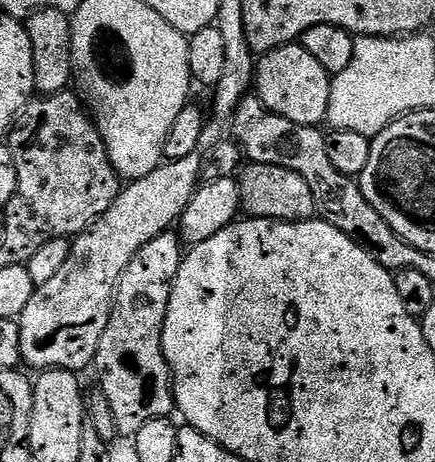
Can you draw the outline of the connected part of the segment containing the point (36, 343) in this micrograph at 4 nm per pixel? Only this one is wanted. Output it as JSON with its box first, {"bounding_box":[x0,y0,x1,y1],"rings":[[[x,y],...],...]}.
{"bounding_box":[20,153,201,372],"rings":[[[199,153],[187,154],[182,160],[165,161],[144,178],[129,181],[104,216],[72,242],[72,254],[66,264],[62,264],[62,268],[50,280],[46,280],[46,284],[36,287],[34,296],[30,296],[30,304],[26,304],[20,313],[20,356],[25,367],[33,366],[36,372],[84,372],[87,366],[89,369],[95,363],[98,340],[102,340],[102,332],[106,332],[106,324],[112,315],[112,304],[116,301],[116,285],[120,282],[126,264],[130,264],[130,260],[134,260],[134,256],[138,256],[140,249],[150,244],[150,240],[169,233],[177,225],[178,219],[184,215],[186,204],[190,204],[201,185],[200,159]]]}

